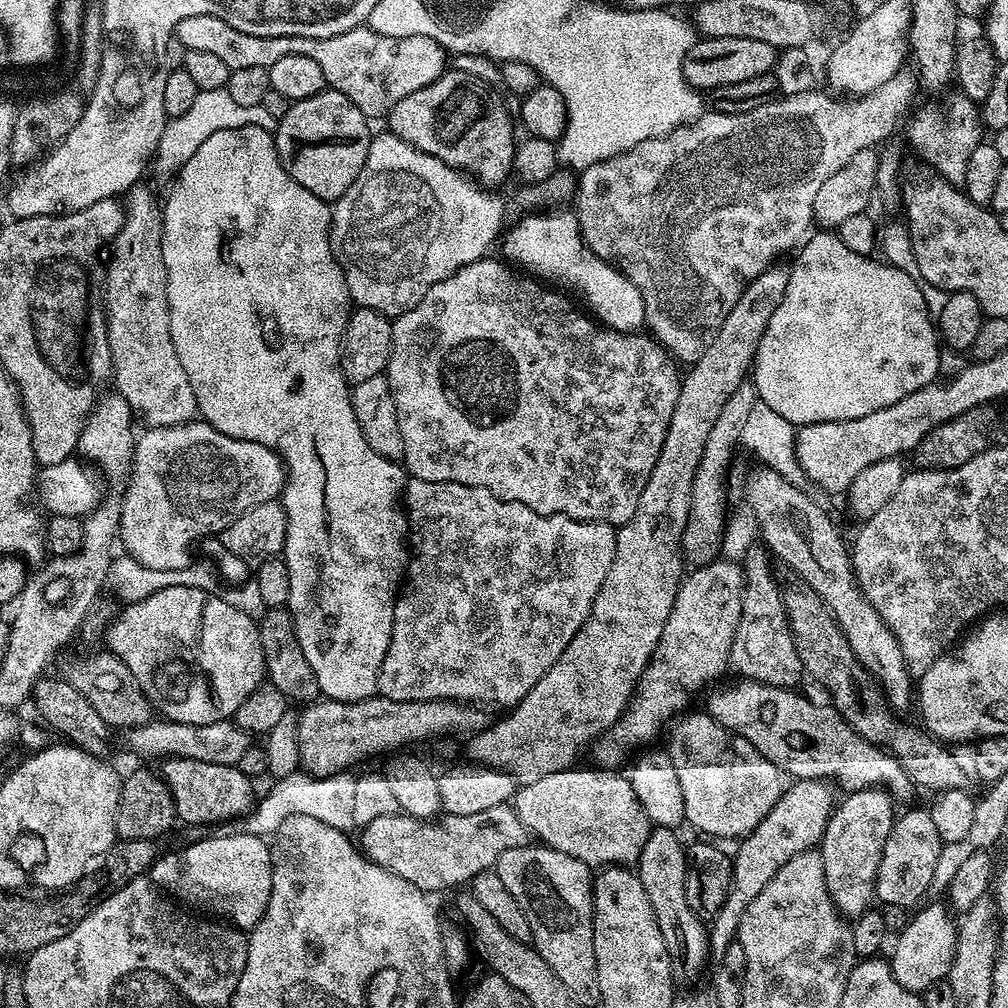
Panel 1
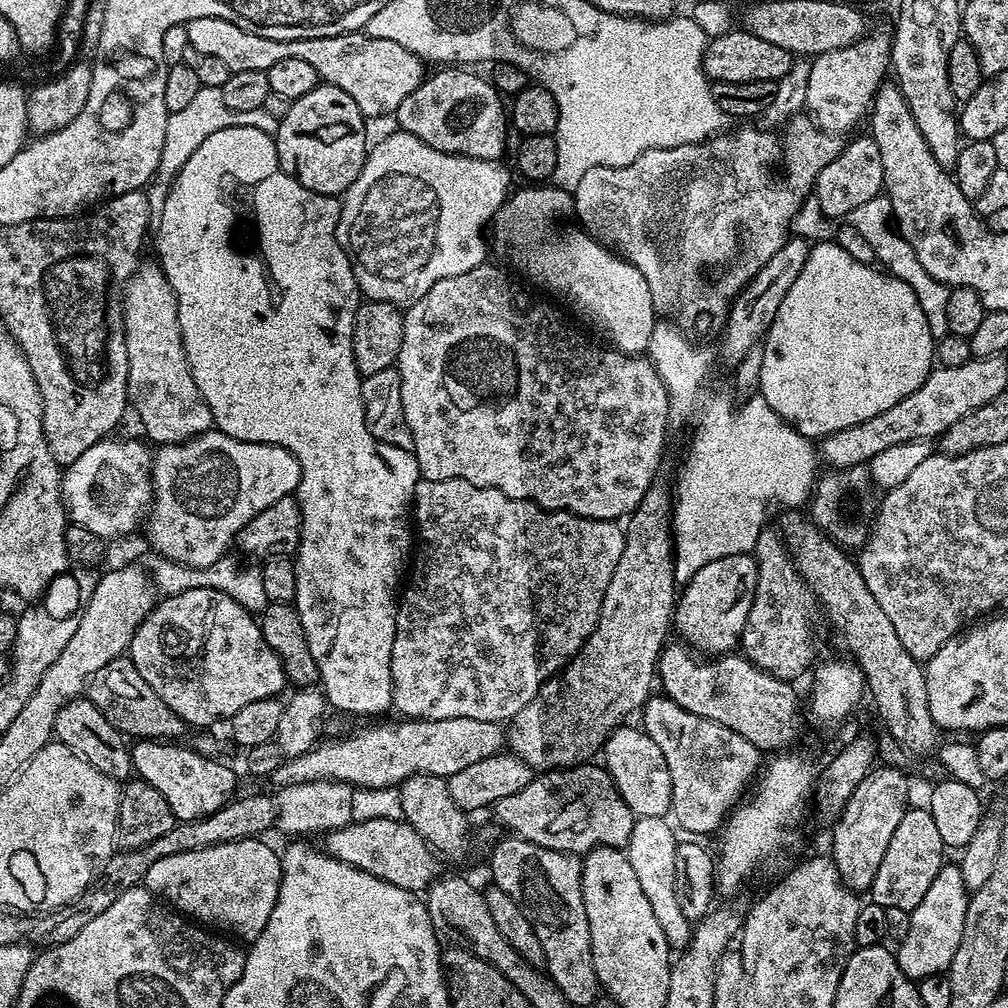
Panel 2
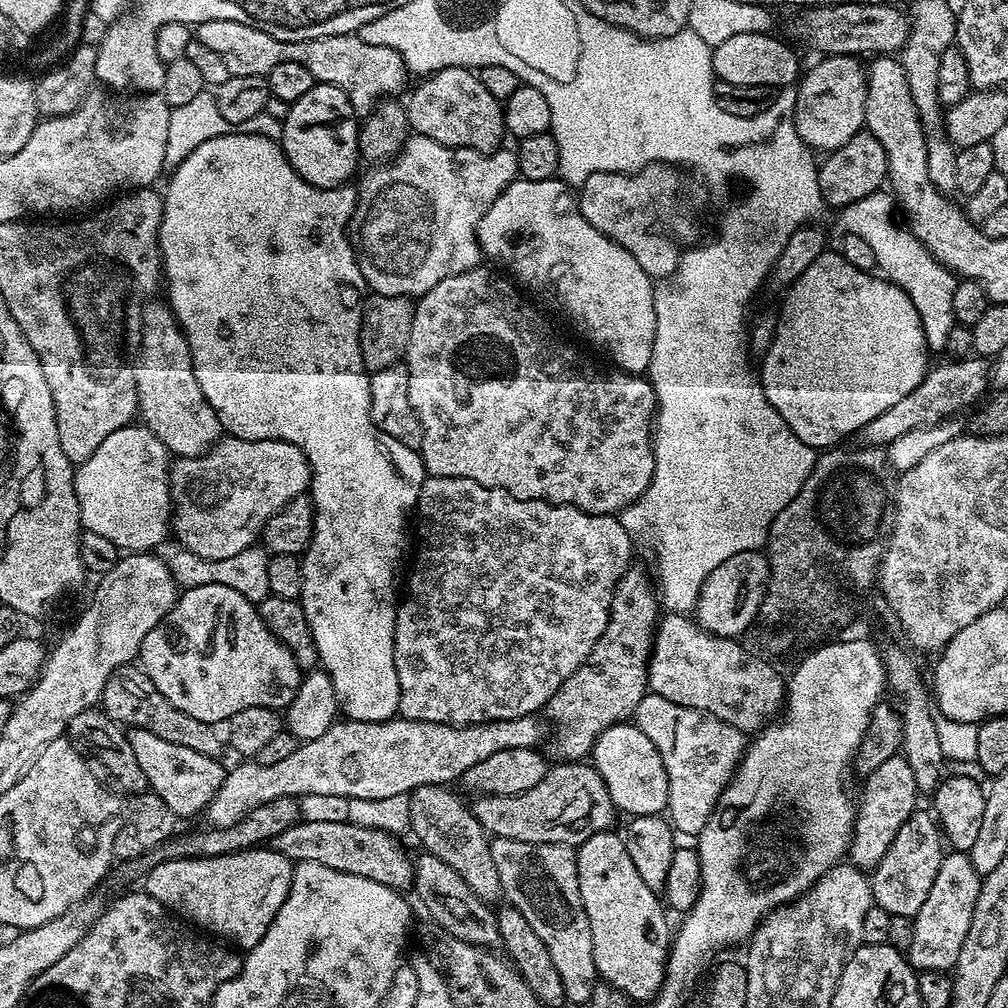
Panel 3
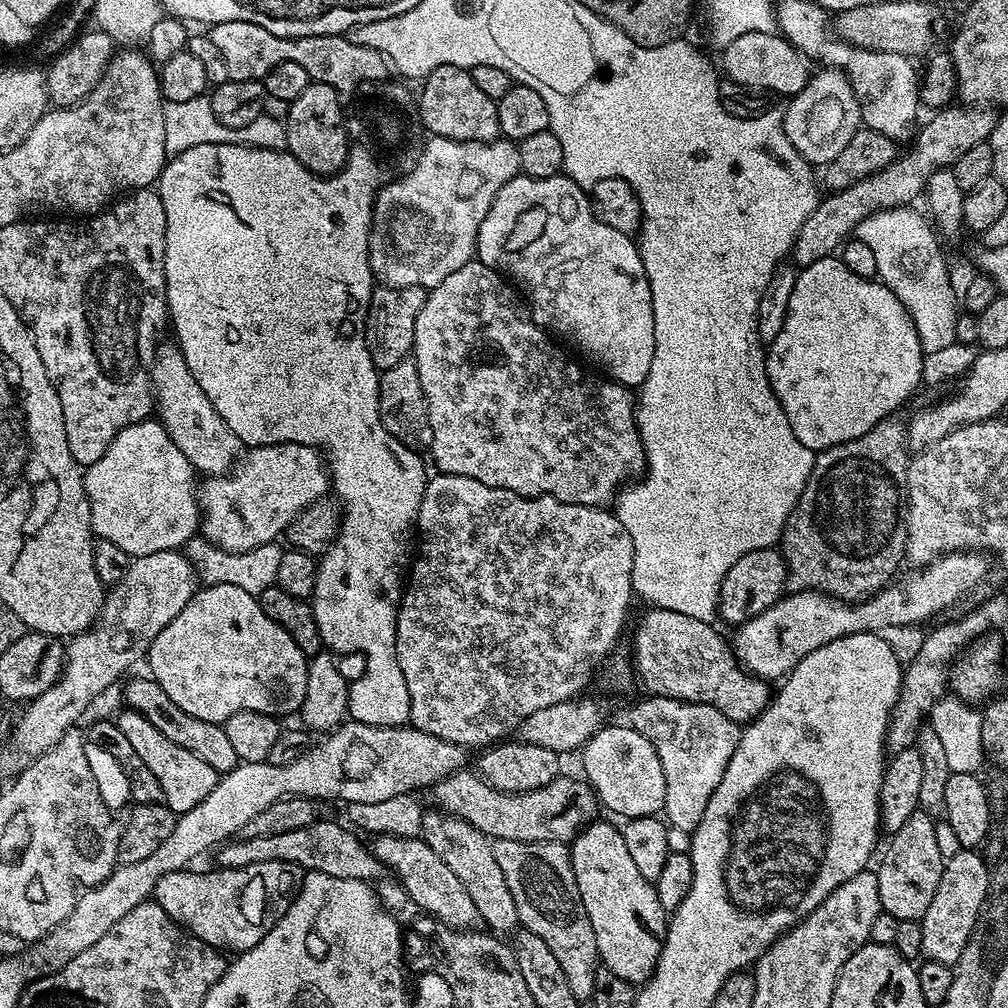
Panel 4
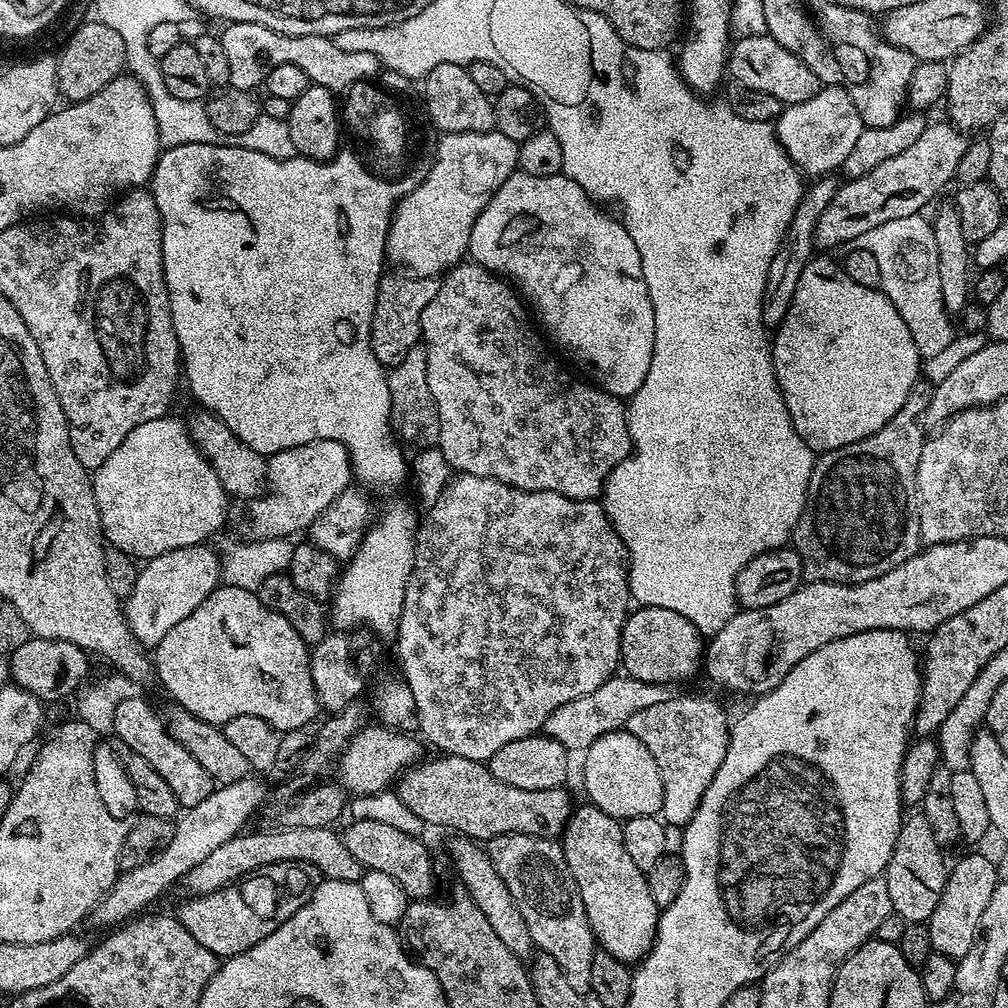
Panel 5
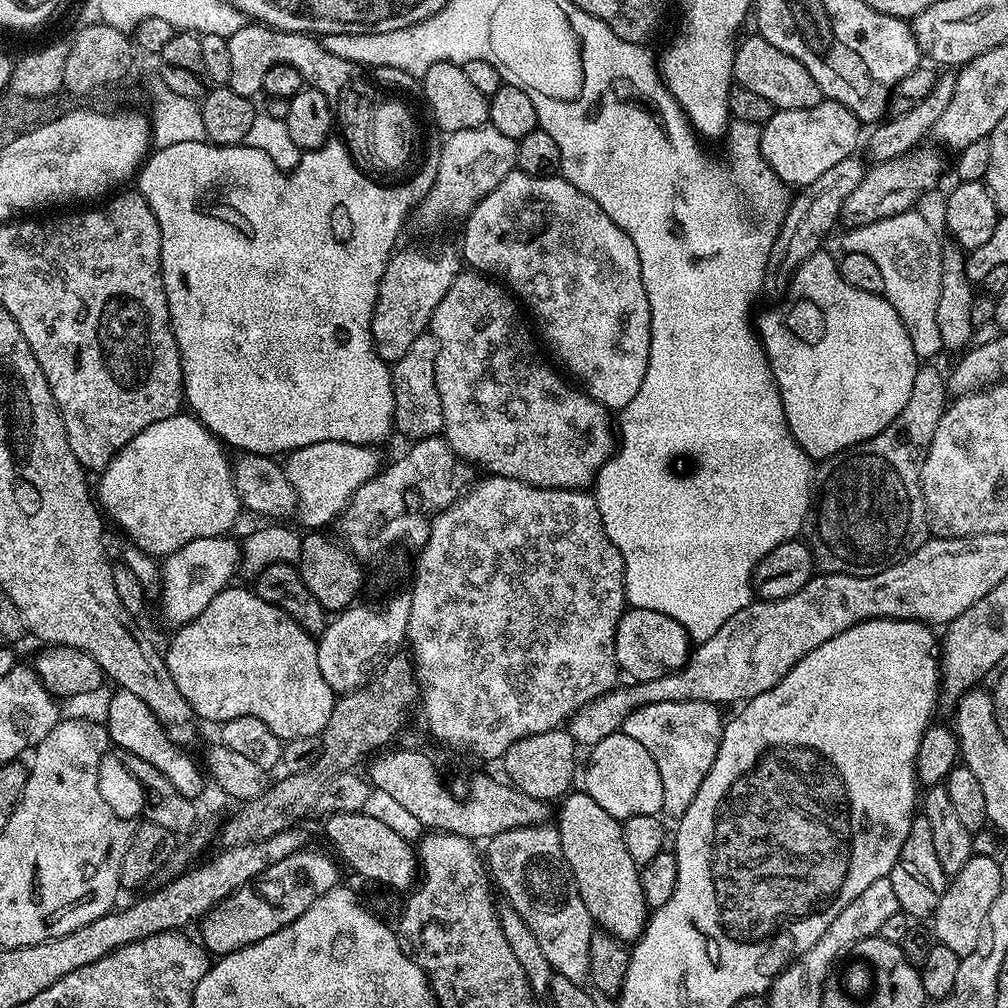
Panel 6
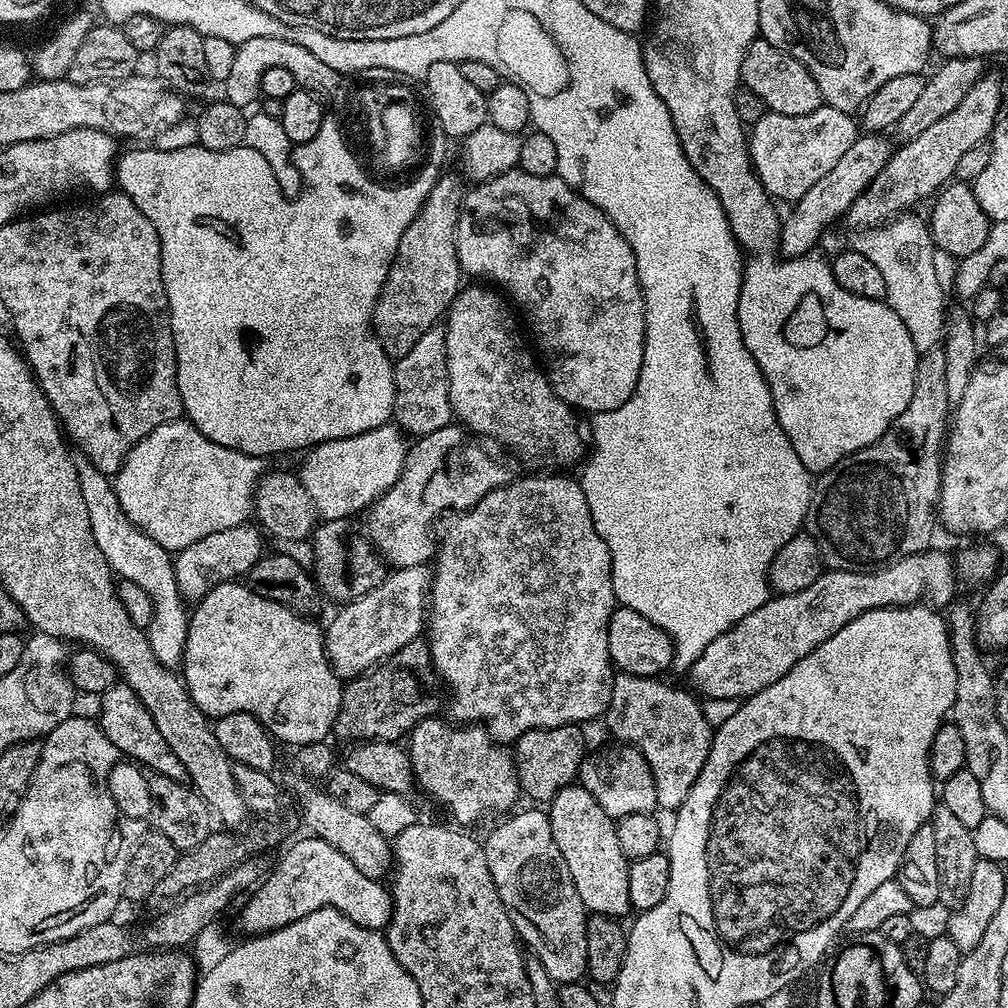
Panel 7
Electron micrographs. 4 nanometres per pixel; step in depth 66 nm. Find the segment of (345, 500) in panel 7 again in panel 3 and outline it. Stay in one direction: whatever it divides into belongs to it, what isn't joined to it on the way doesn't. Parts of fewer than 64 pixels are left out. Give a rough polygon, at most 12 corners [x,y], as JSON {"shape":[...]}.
{"shape":[[224,438],[170,464],[174,536],[234,558],[305,495],[281,440]]}

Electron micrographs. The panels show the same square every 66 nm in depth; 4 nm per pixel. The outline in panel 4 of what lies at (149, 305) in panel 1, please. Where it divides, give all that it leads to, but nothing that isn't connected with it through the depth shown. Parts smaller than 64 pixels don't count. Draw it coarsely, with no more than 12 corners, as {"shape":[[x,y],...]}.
{"shape":[[175,343],[152,363],[155,415],[197,473],[225,476],[238,434]]}

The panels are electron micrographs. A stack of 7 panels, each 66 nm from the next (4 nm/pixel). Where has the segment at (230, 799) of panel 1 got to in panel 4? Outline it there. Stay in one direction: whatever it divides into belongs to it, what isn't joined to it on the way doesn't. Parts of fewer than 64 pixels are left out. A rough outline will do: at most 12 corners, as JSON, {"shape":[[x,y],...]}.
{"shape":[[131,710],[114,722],[150,766],[177,814],[194,810],[218,779],[214,766],[162,738]]}

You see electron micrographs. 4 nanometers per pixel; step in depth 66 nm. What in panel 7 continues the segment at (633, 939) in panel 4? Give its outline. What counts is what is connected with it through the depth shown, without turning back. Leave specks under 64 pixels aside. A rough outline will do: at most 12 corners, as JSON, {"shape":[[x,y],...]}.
{"shape":[[579,782],[546,811],[578,898],[632,908],[616,820]]}

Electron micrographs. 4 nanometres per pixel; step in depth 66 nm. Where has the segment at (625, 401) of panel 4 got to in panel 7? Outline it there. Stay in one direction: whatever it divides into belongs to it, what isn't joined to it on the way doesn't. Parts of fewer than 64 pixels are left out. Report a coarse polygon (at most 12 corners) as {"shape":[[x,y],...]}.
{"shape":[[461,287],[443,325],[453,417],[514,455],[586,452],[505,297]]}

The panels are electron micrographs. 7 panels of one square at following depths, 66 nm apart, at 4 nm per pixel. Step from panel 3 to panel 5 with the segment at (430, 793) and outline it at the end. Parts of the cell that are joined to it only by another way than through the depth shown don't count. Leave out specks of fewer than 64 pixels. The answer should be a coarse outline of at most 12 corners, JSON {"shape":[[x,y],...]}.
{"shape":[[477,841],[449,842],[459,883],[510,954],[531,957],[530,926]]}

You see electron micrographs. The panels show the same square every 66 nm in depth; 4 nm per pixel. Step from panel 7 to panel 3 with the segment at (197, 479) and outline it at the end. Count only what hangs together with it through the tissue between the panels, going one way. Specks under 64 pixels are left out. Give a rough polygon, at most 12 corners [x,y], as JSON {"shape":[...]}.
{"shape":[[114,430],[72,481],[80,523],[128,554],[174,520],[170,453]]}

